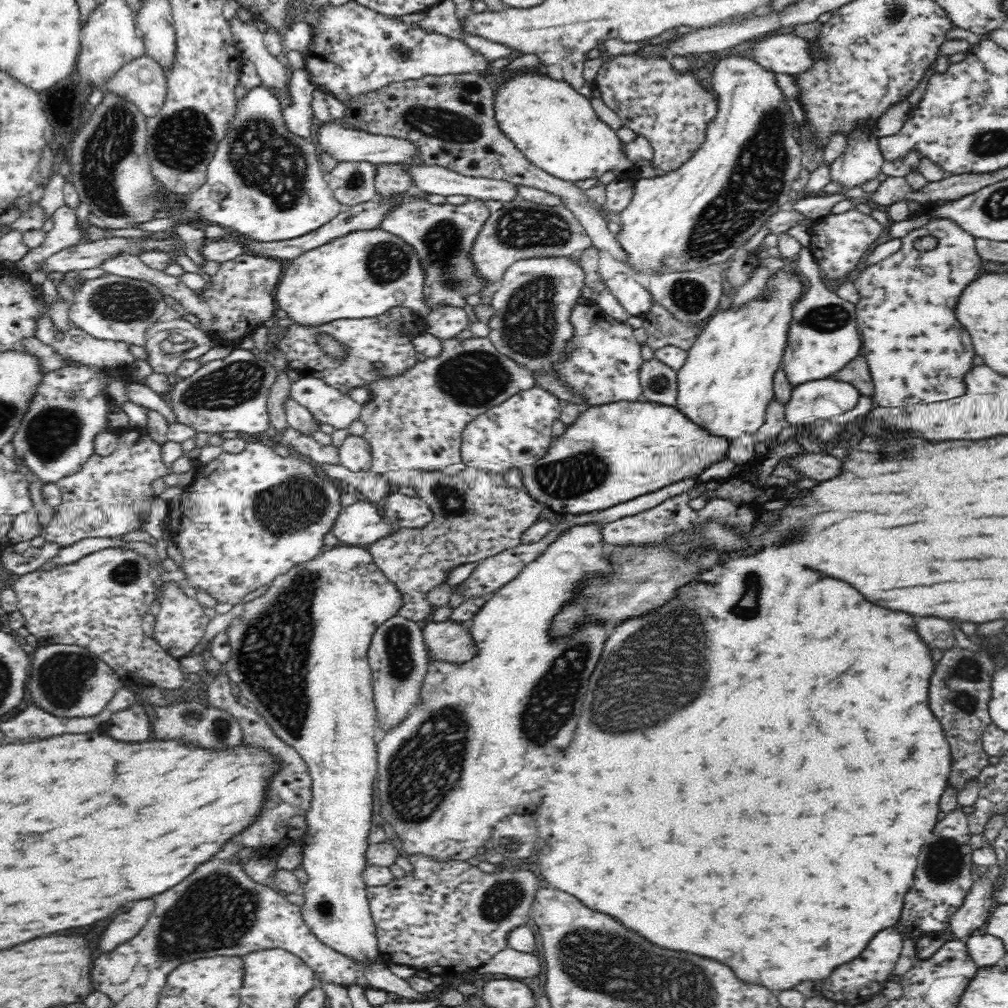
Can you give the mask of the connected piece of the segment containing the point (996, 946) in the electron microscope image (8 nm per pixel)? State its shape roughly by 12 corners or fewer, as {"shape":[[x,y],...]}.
{"shape":[[984,932],[965,942],[977,968],[996,966],[1006,954],[1003,938]]}

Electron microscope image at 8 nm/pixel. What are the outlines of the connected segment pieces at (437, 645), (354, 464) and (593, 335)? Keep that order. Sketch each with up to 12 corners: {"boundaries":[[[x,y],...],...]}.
{"boundaries":[[[468,622],[423,628],[429,662],[464,664],[478,654]],[[349,434],[337,448],[338,462],[352,472],[371,468],[371,446]],[[570,308],[568,358],[532,374],[581,409],[642,395],[628,324]]]}

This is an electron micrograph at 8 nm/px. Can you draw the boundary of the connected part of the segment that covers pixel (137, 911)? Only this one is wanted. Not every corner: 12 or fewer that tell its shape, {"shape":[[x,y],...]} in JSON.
{"shape":[[152,900],[134,902],[96,940],[108,954],[134,938],[154,912]]}

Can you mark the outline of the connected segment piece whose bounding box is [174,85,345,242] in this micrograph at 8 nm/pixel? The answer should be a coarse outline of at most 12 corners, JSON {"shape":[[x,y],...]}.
{"shape":[[250,87],[174,211],[262,242],[345,209],[313,139]]}

